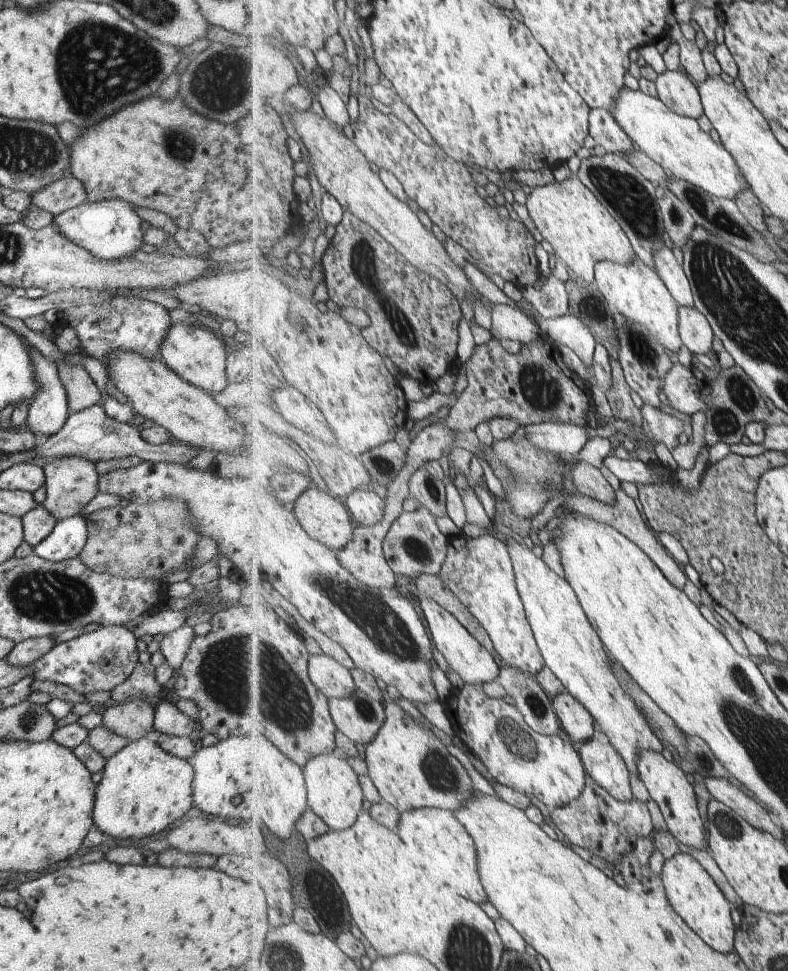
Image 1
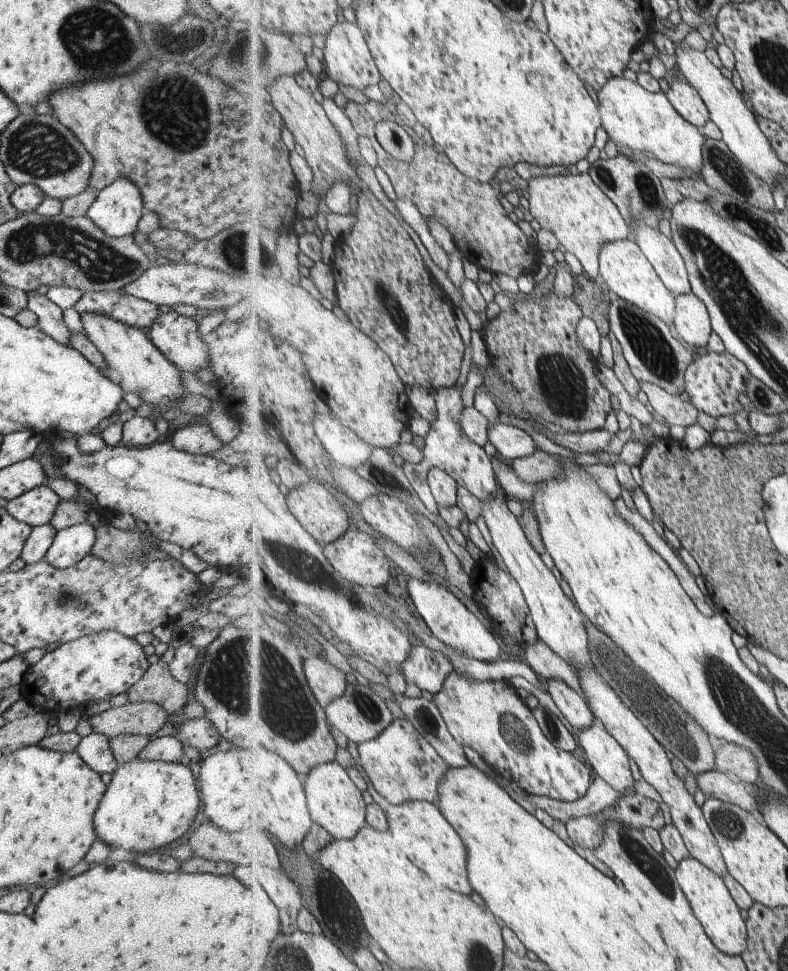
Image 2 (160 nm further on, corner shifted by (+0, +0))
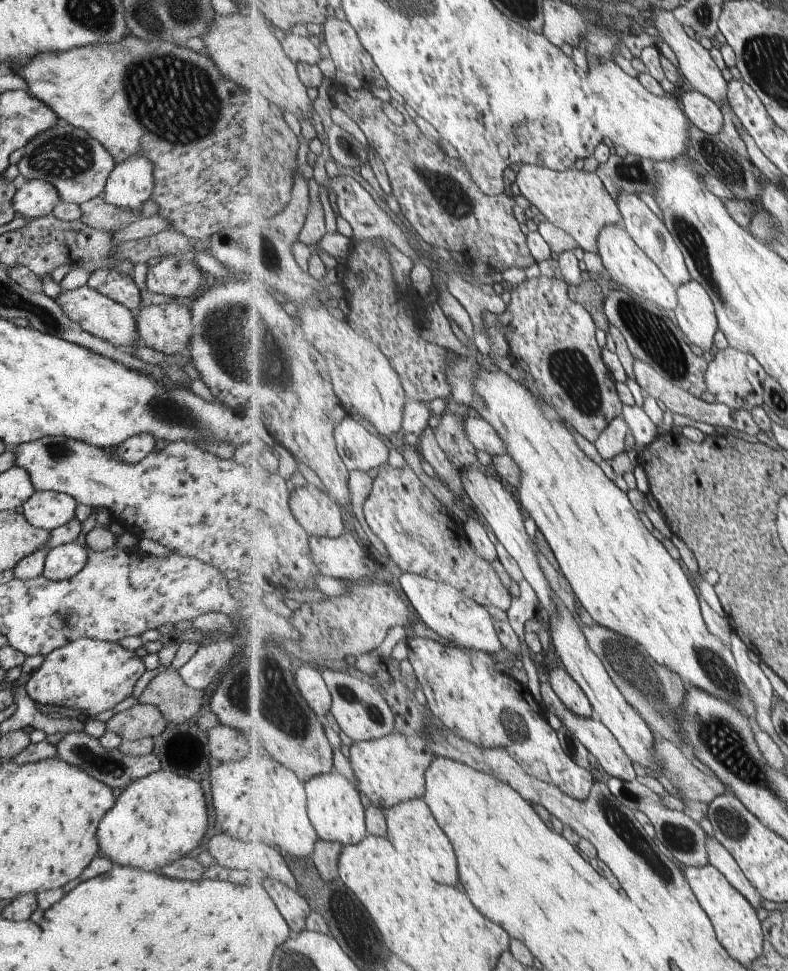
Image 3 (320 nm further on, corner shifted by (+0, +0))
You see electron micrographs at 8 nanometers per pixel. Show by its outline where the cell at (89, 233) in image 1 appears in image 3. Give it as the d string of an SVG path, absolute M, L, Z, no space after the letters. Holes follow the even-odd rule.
M129 155L109 172L101 192L106 203L126 211L141 210L153 188L153 163L145 155Z

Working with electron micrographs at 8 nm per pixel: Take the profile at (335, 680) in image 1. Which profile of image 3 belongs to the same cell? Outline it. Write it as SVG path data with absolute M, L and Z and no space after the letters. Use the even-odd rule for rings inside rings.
M303 664L297 671L297 686L314 713L324 722L327 712L332 710L332 694L322 675L322 669Z

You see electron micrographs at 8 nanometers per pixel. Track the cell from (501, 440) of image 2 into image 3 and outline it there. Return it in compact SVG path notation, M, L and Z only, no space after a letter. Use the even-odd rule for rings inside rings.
M468 416L462 420L462 429L477 450L482 450L492 457L507 453L501 435L483 417Z

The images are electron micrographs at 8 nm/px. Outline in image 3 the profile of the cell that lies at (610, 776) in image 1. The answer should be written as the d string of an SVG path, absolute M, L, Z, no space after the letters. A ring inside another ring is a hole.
M550 681L540 683L539 693L542 699L542 706L555 714L559 720L561 720L563 726L567 726L579 740L589 749L589 752L594 756L600 765L600 770L604 777L617 777L624 781L634 781L637 778L635 774L635 768L631 764L630 756L625 752L623 746L617 737L611 732L608 726L599 719L593 719L591 717L585 718L584 716L574 713L555 692Z

